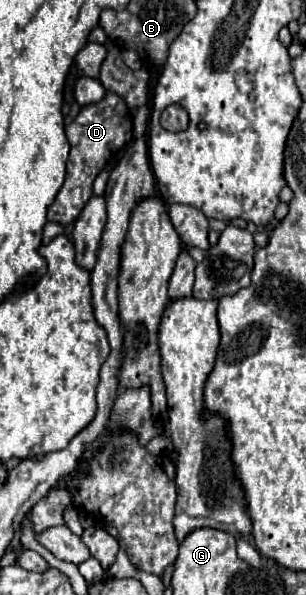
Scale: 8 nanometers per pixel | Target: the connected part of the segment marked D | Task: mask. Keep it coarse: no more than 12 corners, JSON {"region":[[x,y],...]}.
{"region":[[108,91],[66,127],[66,181],[48,221],[68,225],[114,151],[132,115]]}

